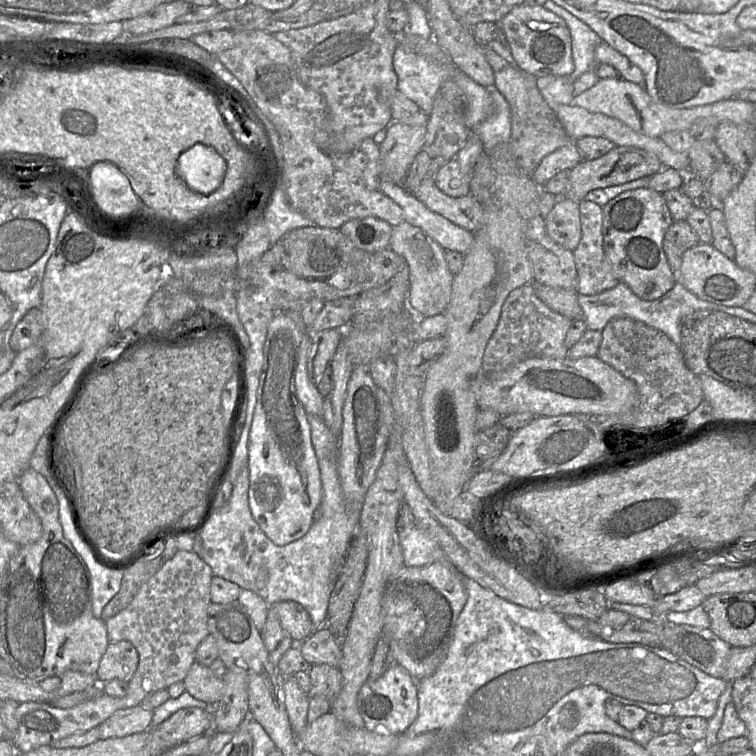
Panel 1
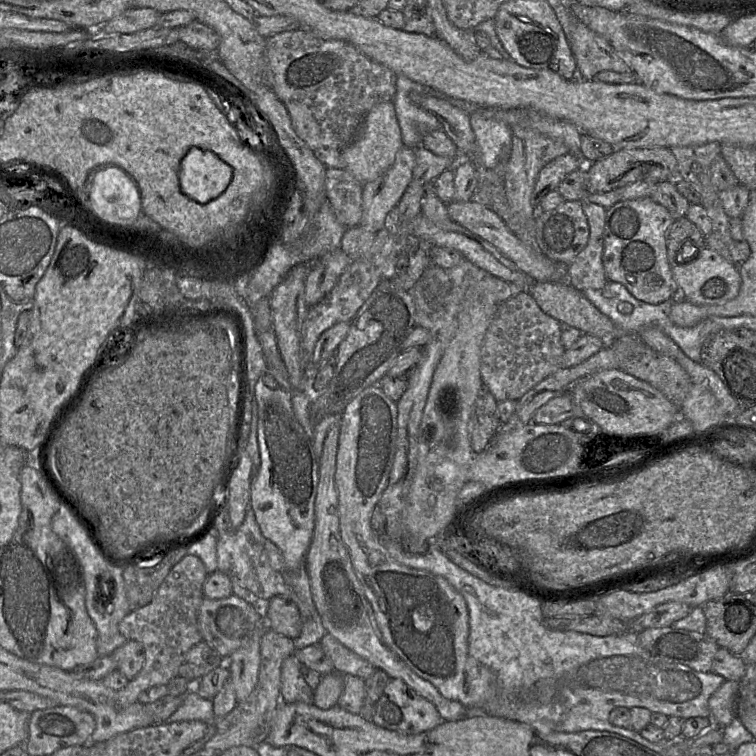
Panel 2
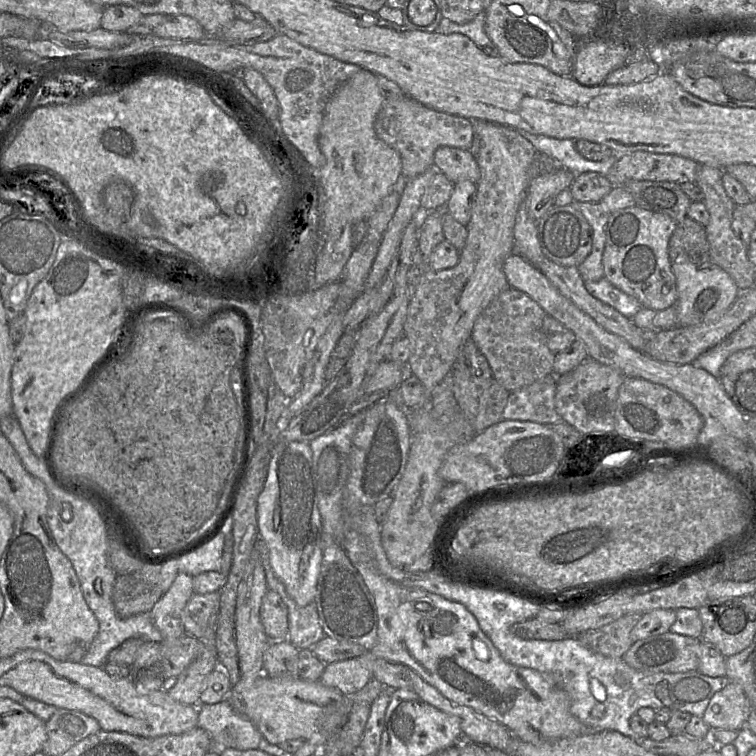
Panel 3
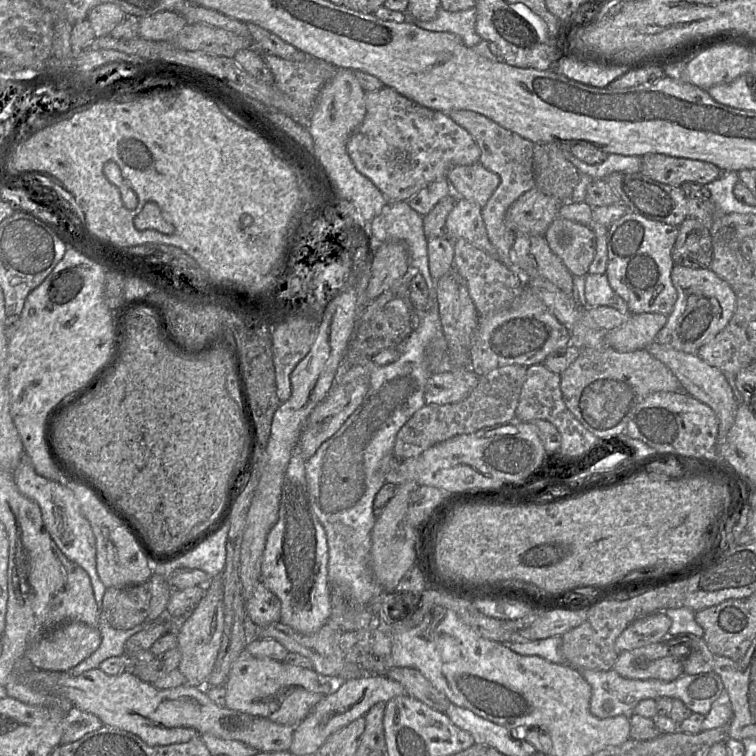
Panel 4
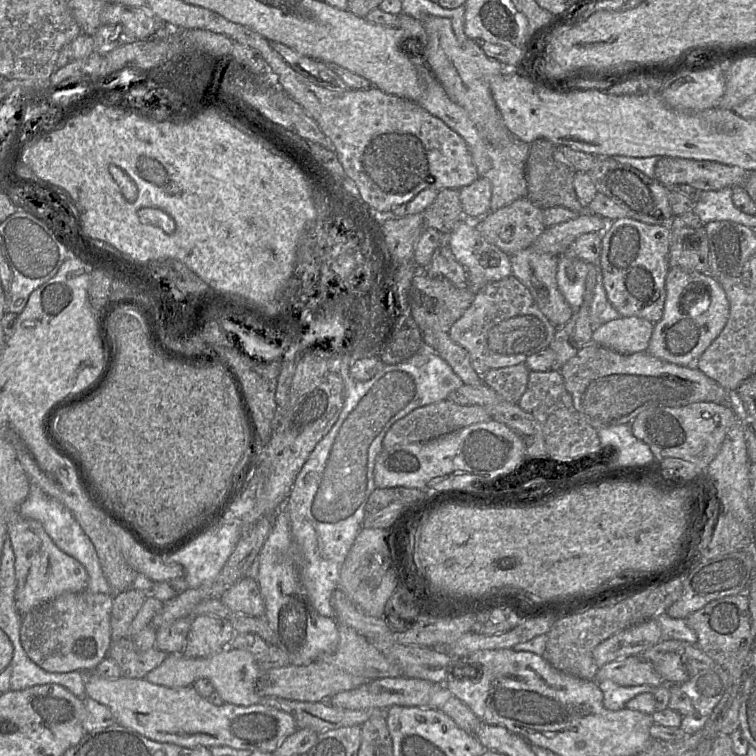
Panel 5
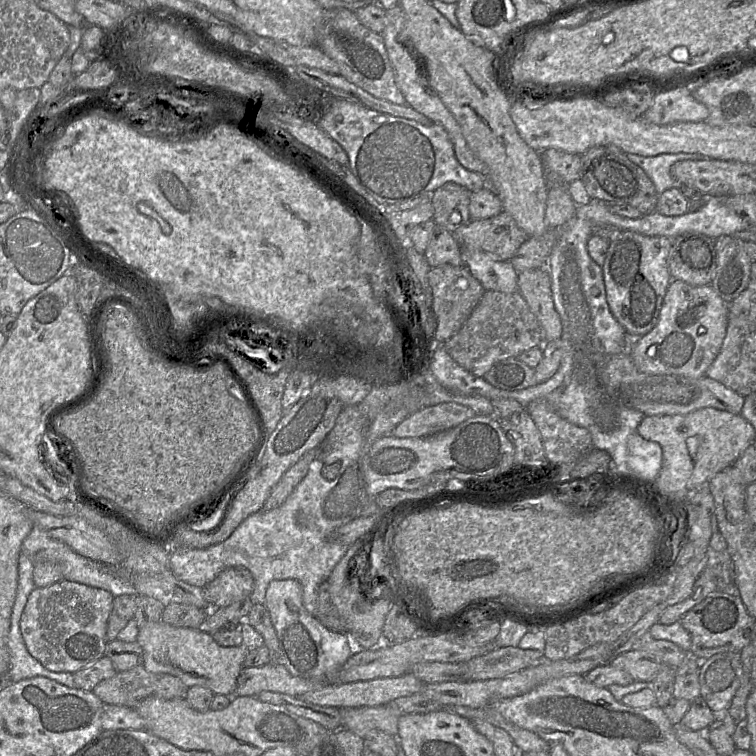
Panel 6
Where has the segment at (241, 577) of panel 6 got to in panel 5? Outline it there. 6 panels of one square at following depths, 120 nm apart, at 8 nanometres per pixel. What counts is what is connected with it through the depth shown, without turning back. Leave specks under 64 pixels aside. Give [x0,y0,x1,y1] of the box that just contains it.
[221,575,264,617]

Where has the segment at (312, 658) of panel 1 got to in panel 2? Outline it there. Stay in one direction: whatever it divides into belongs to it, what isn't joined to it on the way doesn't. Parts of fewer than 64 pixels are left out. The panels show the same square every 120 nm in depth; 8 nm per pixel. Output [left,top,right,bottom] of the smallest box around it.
[319,633,377,682]

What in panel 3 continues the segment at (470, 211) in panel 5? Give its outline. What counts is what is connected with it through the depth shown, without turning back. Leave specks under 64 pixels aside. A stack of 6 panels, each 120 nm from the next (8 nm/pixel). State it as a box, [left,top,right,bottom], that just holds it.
[434,147,480,184]

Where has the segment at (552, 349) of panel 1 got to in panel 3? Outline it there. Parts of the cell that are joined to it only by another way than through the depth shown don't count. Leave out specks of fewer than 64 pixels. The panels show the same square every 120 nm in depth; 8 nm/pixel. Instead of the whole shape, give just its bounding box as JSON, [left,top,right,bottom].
[471,287,555,392]

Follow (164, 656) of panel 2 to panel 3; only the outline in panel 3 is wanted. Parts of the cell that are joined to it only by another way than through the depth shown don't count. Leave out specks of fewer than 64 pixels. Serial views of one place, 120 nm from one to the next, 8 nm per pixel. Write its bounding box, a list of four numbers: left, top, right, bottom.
[149,573,193,647]

